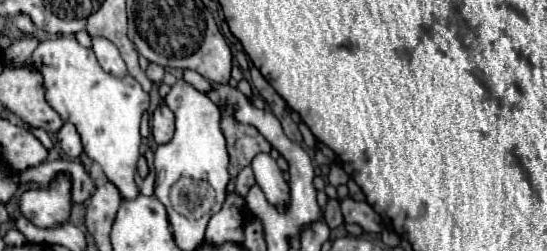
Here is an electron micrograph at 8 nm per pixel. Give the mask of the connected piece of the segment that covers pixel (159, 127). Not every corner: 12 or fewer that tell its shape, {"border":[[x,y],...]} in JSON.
{"border":[[158,106],[152,116],[156,144],[174,136],[174,114],[168,106]]}

